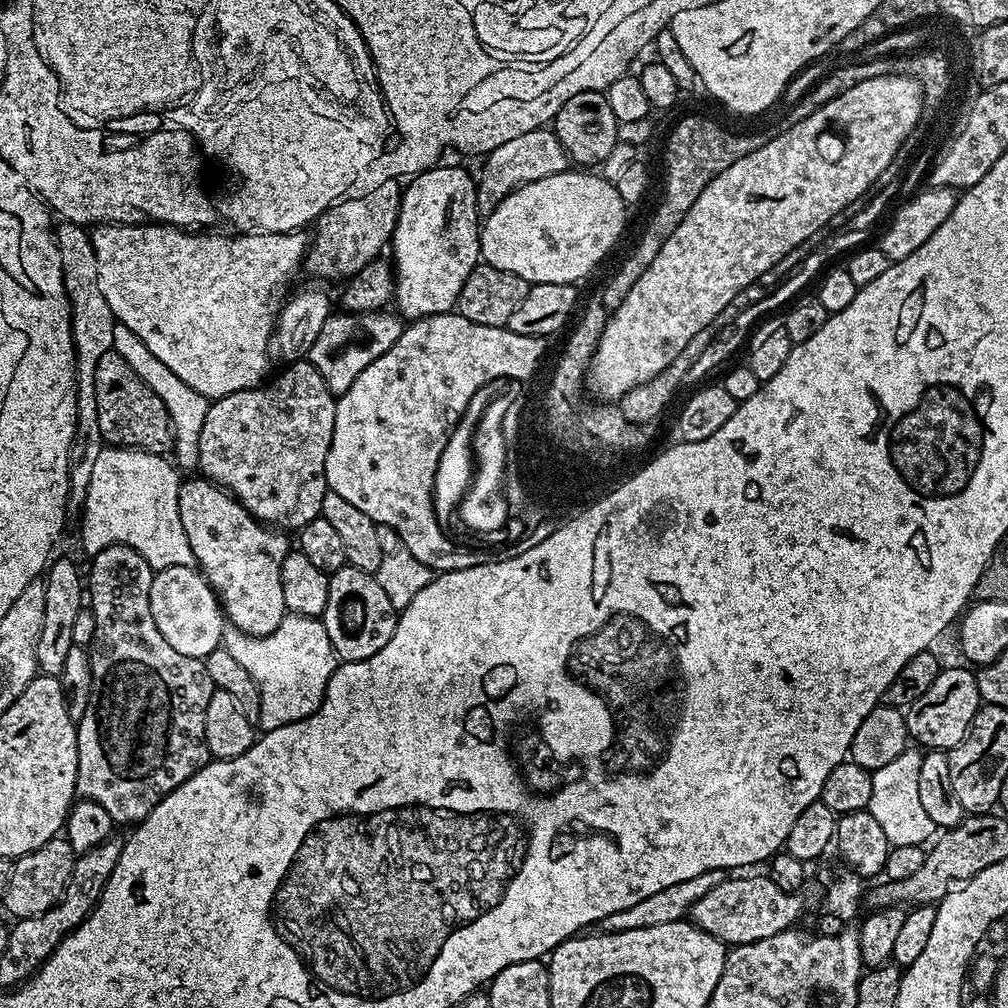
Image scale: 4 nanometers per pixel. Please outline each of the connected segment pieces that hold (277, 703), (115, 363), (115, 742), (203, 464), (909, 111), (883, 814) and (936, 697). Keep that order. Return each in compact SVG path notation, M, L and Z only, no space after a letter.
M285 615L274 634L251 636L231 626L225 627L222 646L254 678L260 691L260 722L264 732L278 730L290 722L320 710L328 683L338 667L338 657L326 634L323 619L315 616Z
M114 351L102 354L98 370L94 370L94 394L98 398L98 426L108 446L131 446L155 456L173 451L172 423L162 398L130 370L126 358Z
M93 555L90 566L92 573L87 573L86 576L86 592L89 597L92 595L90 607L96 623L94 638L88 653L90 670L92 671L92 689L85 713L78 717L76 724L78 768L75 795L98 802L98 806L102 806L102 810L106 810L106 814L110 814L110 818L117 825L135 826L148 817L150 810L154 810L154 806L158 806L158 802L162 802L162 798L169 796L175 788L182 786L182 782L189 780L199 768L203 768L208 763L210 757L204 737L204 715L206 714L206 706L210 706L210 698L214 689L210 674L206 674L203 659L178 654L178 651L174 650L169 642L166 642L161 631L154 624L154 617L150 610L150 598L148 597L154 569L146 562L146 558L140 560L99 560Z
M308 359L289 363L285 368L288 369L277 380L269 379L255 388L238 390L209 403L202 438L198 438L198 468L213 484L235 496L261 524L277 530L299 530L320 515L322 498L330 491L326 482L326 454L330 454L330 442L334 438L337 397Z
M894 75L866 78L866 82L858 82L858 86L850 86L850 90L846 90L838 98L826 102L818 110L814 110L814 114L811 114L810 117L803 118L797 124L788 124L785 132L777 131L773 139L766 142L764 146L758 146L758 150L747 154L746 157L738 158L732 165L727 166L726 170L718 174L718 178L714 178L714 182L710 182L702 194L698 195L698 202L694 202L694 206L691 206L681 224L663 243L662 250L654 257L654 262L650 266L646 266L642 276L634 282L634 286L622 300L621 306L611 311L607 317L597 350L592 356L591 368L587 371L587 389L600 395L596 396L601 401L616 402L632 388L649 383L656 375L661 374L662 370L666 370L686 346L693 346L700 335L704 336L707 333L710 322L713 322L718 315L725 315L732 308L734 298L738 297L746 286L760 281L762 274L766 274L766 270L770 270L770 266L774 266L774 262L782 261L782 258L786 257L786 254L790 254L790 250L794 250L799 243L820 234L823 228L827 229L831 219L844 207L855 200L867 197L873 191L878 177L890 166L892 160L900 155L901 146L906 143L912 131L921 123L920 112L924 111L921 85L915 77Z
M907 748L904 752L888 762L886 766L875 769L872 772L873 793L867 811L881 823L882 830L891 847L925 845L926 840L931 841L937 833L937 826L923 809L919 801L919 771L923 753L916 748Z
M945 667L934 678L934 686L918 698L906 710L908 721L908 735L917 745L928 750L951 750L966 738L970 722L974 722L974 714L980 709L982 703L976 672L971 667L948 668Z

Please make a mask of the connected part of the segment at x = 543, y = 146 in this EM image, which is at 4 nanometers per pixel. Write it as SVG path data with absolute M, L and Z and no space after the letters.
M549 127L523 133L519 137L510 138L503 146L485 155L484 166L476 178L477 210L481 217L489 216L498 203L502 202L515 189L540 178L564 173L571 169L572 161L553 129Z

